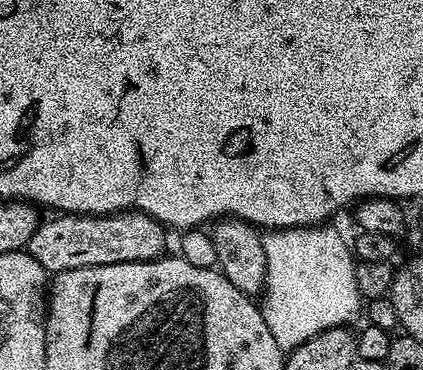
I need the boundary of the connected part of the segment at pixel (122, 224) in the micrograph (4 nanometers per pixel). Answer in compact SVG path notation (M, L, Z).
M129 210L104 216L65 213L53 217L41 221L26 249L49 274L85 269L86 266L155 260L165 251L165 227L141 212Z

